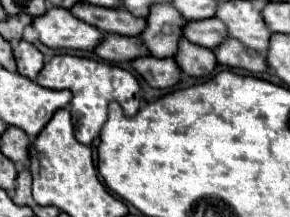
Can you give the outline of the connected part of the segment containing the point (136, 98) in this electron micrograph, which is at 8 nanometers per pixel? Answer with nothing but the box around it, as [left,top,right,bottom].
[36,54,142,146]

